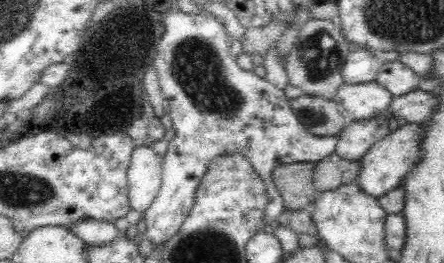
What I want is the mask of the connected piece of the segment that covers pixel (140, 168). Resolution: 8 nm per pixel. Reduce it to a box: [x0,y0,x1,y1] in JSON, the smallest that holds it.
[127,145,162,212]

